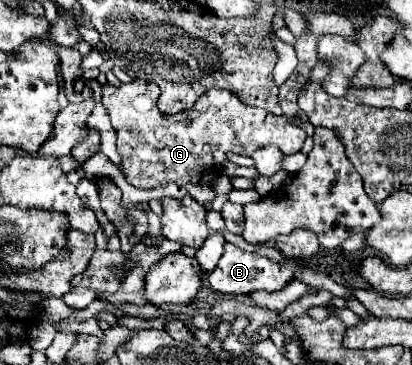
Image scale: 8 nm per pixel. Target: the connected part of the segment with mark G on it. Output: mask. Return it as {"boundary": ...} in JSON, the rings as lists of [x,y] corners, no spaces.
{"boundary":[[[134,80],[120,88],[110,84],[104,86],[104,106],[110,114],[112,128],[116,130],[116,146],[122,158],[120,168],[126,182],[134,188],[152,189],[176,184],[186,188],[192,198],[208,208],[216,198],[216,194],[210,194],[210,182],[222,174],[226,152],[250,156],[266,144],[276,144],[284,154],[294,154],[306,140],[306,132],[288,122],[286,116],[248,106],[228,90],[212,88],[204,92],[190,110],[172,116],[158,110],[158,96],[158,86],[146,80]]]}

